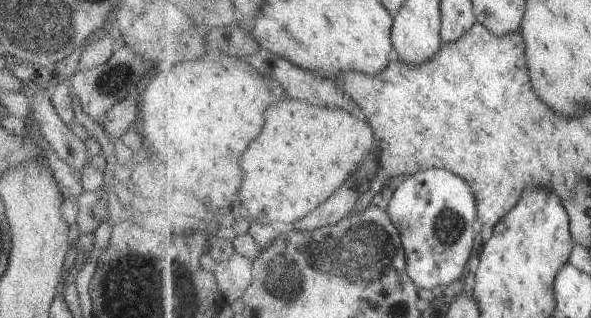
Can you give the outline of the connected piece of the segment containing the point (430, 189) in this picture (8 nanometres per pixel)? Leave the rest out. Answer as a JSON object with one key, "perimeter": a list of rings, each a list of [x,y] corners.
{"perimeter":[[[438,168],[407,176],[395,189],[387,212],[402,234],[407,272],[420,288],[448,287],[465,276],[478,233],[473,191],[462,176]]]}

